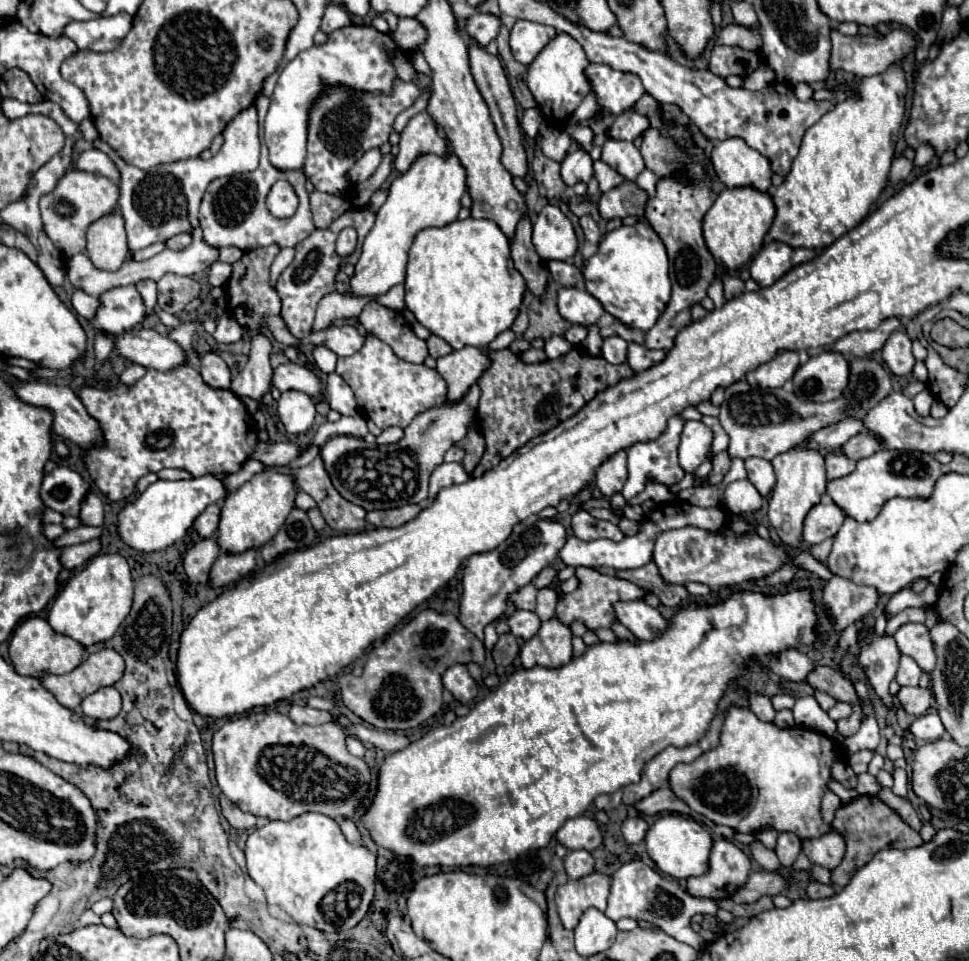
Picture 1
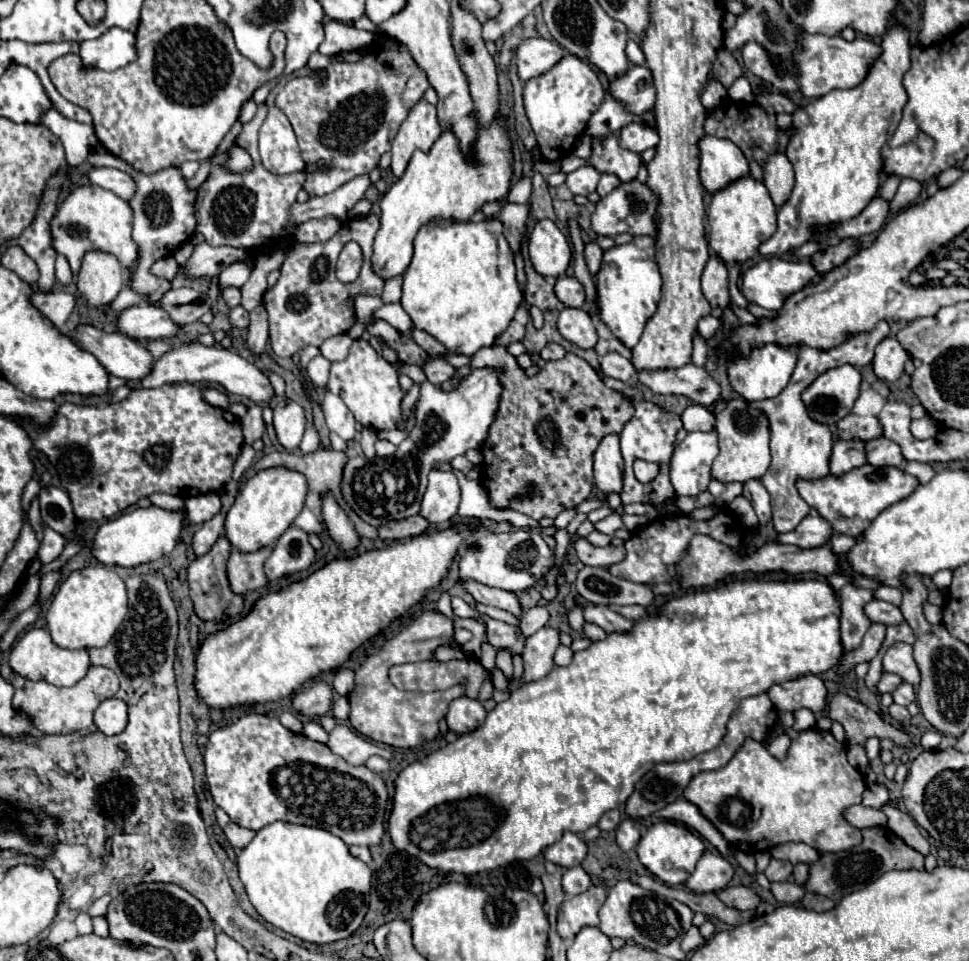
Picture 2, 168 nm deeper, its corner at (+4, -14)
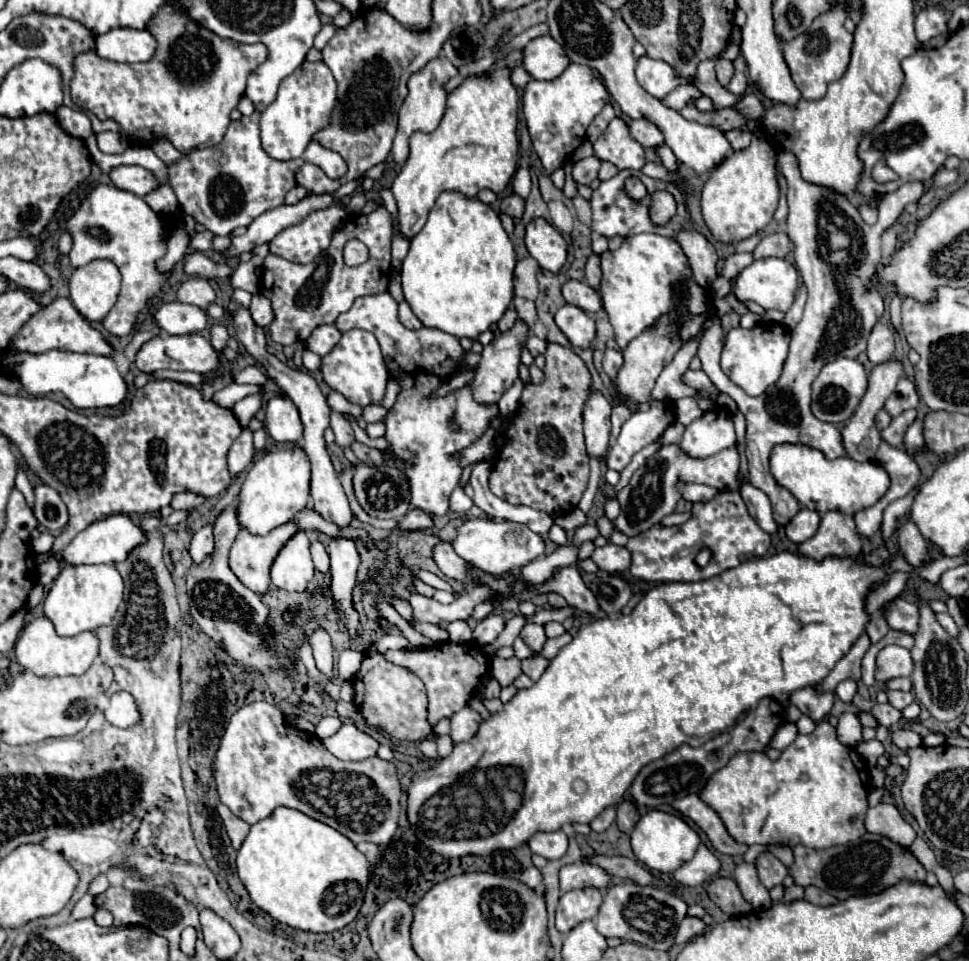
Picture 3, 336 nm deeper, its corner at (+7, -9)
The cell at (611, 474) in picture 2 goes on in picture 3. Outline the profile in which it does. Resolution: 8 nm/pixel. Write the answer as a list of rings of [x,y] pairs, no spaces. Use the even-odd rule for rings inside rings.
[[[592,389],[584,407],[584,437],[588,457],[606,459],[610,449],[610,401]]]

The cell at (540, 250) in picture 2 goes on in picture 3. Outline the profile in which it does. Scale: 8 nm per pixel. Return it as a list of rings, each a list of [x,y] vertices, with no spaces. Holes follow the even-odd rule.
[[[532,219],[526,225],[526,247],[546,271],[556,273],[566,263],[566,241],[546,219]]]

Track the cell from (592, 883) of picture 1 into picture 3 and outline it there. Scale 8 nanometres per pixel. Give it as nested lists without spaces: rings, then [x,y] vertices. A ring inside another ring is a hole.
[[[586,887],[586,889],[564,893],[556,909],[556,929],[560,933],[568,933],[580,921],[594,919],[600,903],[602,903],[602,893],[596,887]]]

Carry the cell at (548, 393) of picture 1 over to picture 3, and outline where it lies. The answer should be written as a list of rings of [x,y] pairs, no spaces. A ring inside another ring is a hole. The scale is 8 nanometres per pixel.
[[[548,343],[546,365],[542,371],[544,371],[544,381],[540,385],[534,383],[524,385],[522,397],[518,401],[518,409],[510,417],[506,429],[502,429],[500,433],[502,435],[502,449],[498,449],[500,461],[494,461],[492,465],[490,491],[512,505],[526,505],[544,511],[552,517],[560,517],[578,505],[588,485],[590,465],[584,449],[582,411],[588,395],[592,393],[592,375],[584,365],[584,361],[572,349],[566,349],[556,343]]]

